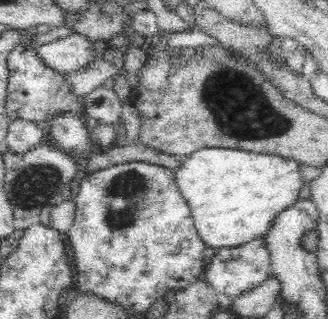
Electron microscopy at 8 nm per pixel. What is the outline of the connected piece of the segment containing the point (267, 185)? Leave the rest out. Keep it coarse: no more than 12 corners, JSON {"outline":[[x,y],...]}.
{"outline":[[212,147],[174,171],[201,240],[264,238],[299,166]]}

